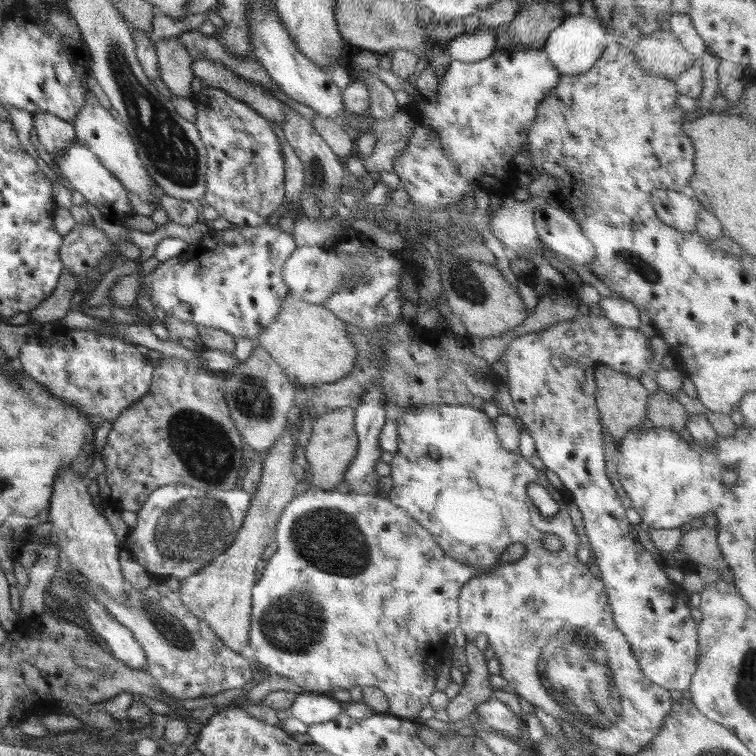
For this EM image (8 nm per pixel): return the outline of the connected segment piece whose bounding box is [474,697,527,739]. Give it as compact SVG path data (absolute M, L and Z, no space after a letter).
M492 697L474 708L477 720L486 722L488 728L506 734L514 739L518 736L522 724L527 724L526 717L517 716L506 704Z

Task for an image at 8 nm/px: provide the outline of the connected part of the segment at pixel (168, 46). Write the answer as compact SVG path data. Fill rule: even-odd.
M177 37L156 41L157 64L160 77L172 95L191 98L194 95L190 83L194 78L190 54Z

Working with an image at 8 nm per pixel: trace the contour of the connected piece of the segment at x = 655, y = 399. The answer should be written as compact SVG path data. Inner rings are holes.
M659 387L656 393L648 397L647 418L654 427L682 432L688 422L689 412L682 403Z

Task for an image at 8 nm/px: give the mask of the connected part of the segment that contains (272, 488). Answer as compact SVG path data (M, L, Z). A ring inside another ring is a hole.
M307 401L300 414L289 422L285 432L266 451L268 455L263 461L262 478L258 489L252 494L250 509L234 542L210 564L183 579L177 592L186 610L202 623L206 622L212 628L212 632L234 652L248 651L251 591L256 584L256 564L260 562L264 549L274 542L275 527L282 510L302 491L300 480L295 473L297 466L293 462L293 451L296 444L304 446L310 423L313 421L308 414L308 405L310 404Z

